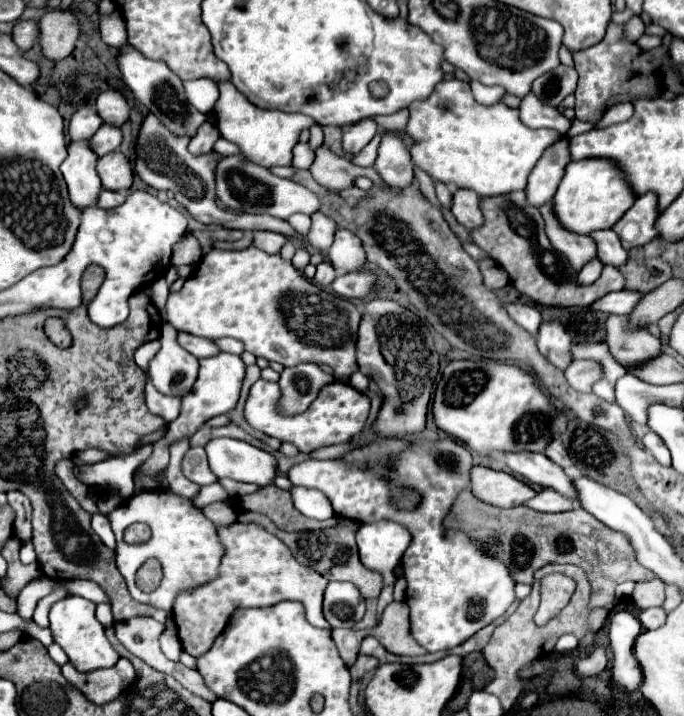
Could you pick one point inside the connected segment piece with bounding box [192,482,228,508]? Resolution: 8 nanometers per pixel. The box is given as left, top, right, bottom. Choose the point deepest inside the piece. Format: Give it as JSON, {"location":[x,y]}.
{"location":[211,493]}

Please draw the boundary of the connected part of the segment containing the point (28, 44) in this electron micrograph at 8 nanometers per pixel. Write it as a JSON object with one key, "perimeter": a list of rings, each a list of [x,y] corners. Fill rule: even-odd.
{"perimeter":[[[18,20],[18,22],[16,22],[16,26],[14,26],[14,30],[12,30],[12,40],[16,42],[16,46],[18,46],[22,52],[30,50],[30,48],[34,46],[36,38],[38,38],[36,22],[32,22],[32,20]]]}

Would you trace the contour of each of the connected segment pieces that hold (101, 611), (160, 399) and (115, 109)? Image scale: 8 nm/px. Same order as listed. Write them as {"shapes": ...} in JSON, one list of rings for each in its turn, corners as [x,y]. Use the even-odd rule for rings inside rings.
{"shapes":[[[[98,604],[98,608],[96,608],[96,618],[98,618],[98,620],[100,620],[100,624],[102,624],[102,626],[106,626],[106,628],[114,626],[114,618],[112,618],[110,604]]],[[[150,380],[146,381],[146,402],[152,414],[162,416],[166,422],[172,422],[180,414],[180,398],[160,394]]],[[[108,90],[96,98],[96,112],[104,120],[104,124],[122,126],[128,120],[130,108],[128,108],[128,104],[120,92]]]]}

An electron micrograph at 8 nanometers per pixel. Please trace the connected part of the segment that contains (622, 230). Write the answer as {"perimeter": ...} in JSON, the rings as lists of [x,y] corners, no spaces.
{"perimeter":[[[648,192],[636,198],[632,208],[612,226],[612,230],[620,236],[624,248],[630,250],[640,244],[648,244],[648,240],[656,238],[656,228],[654,228],[656,218],[658,218],[656,196]]]}

